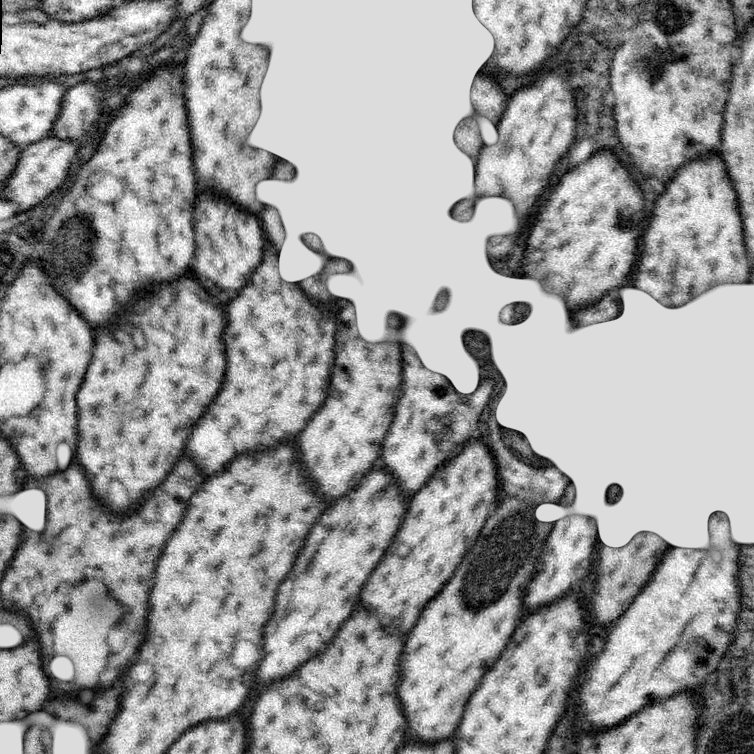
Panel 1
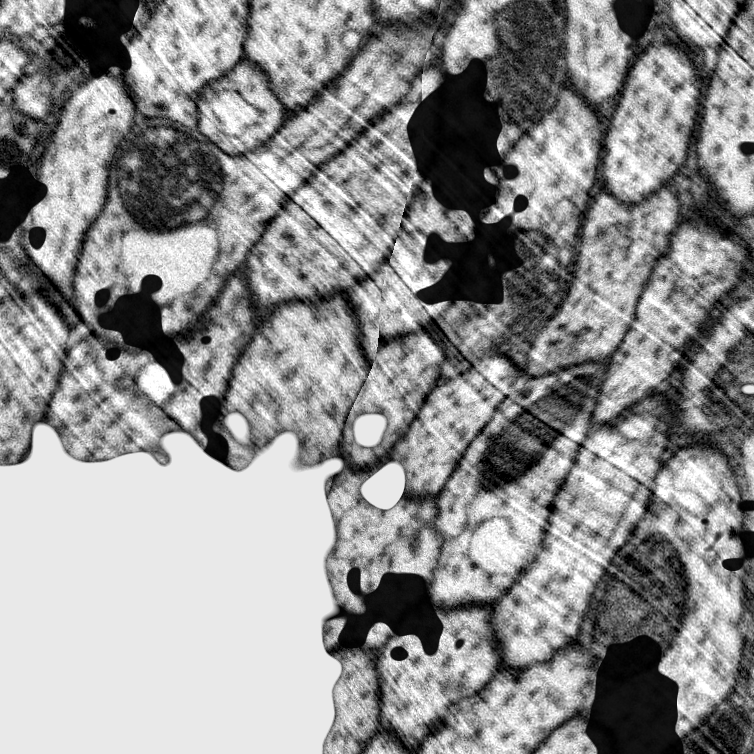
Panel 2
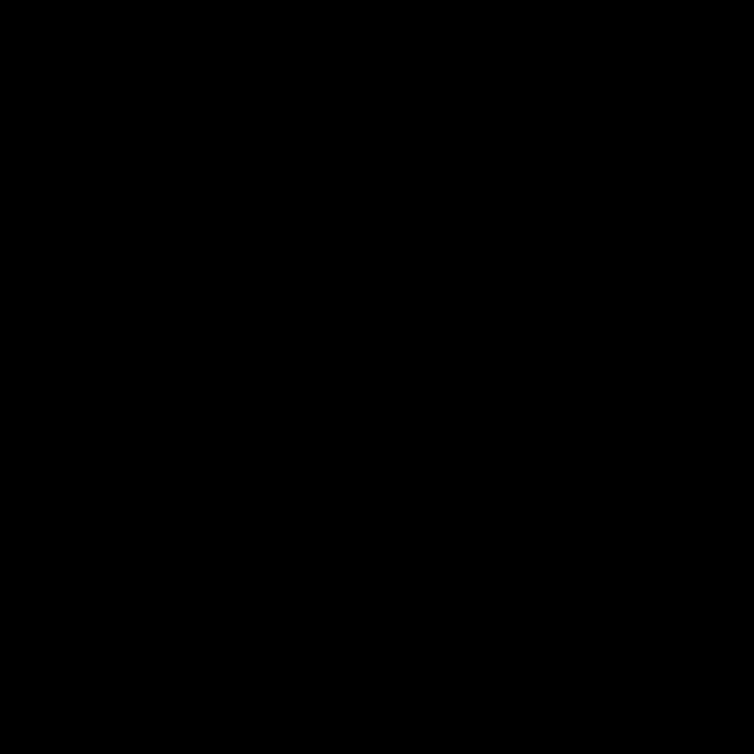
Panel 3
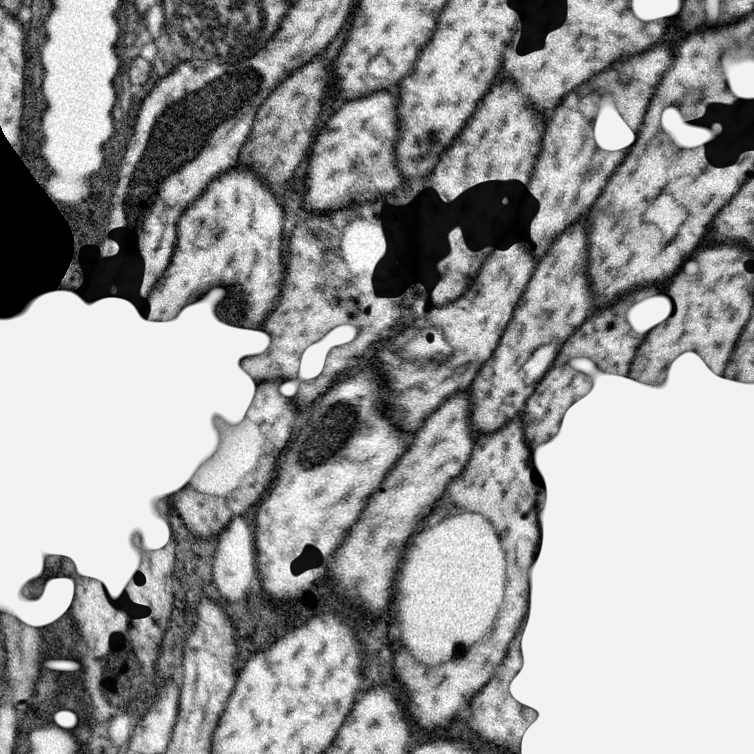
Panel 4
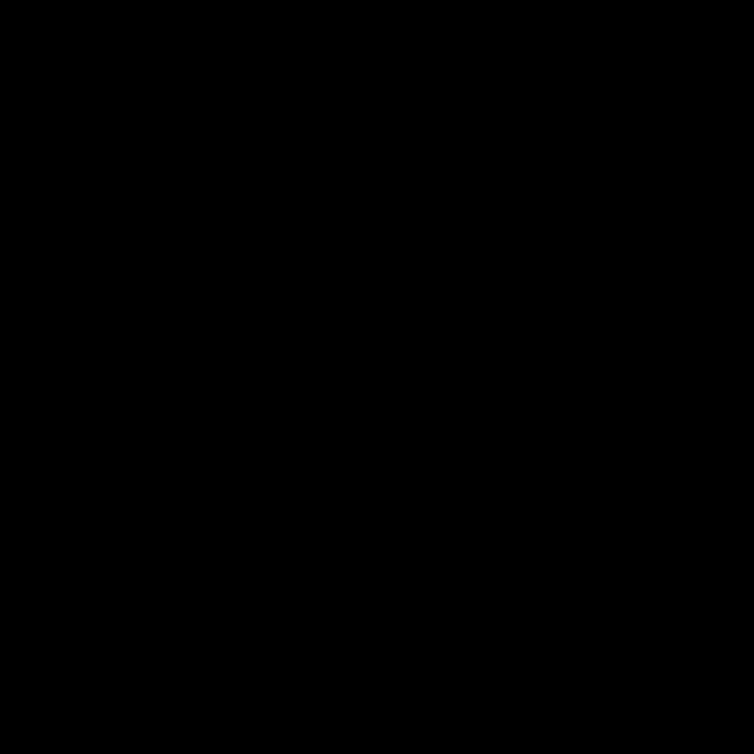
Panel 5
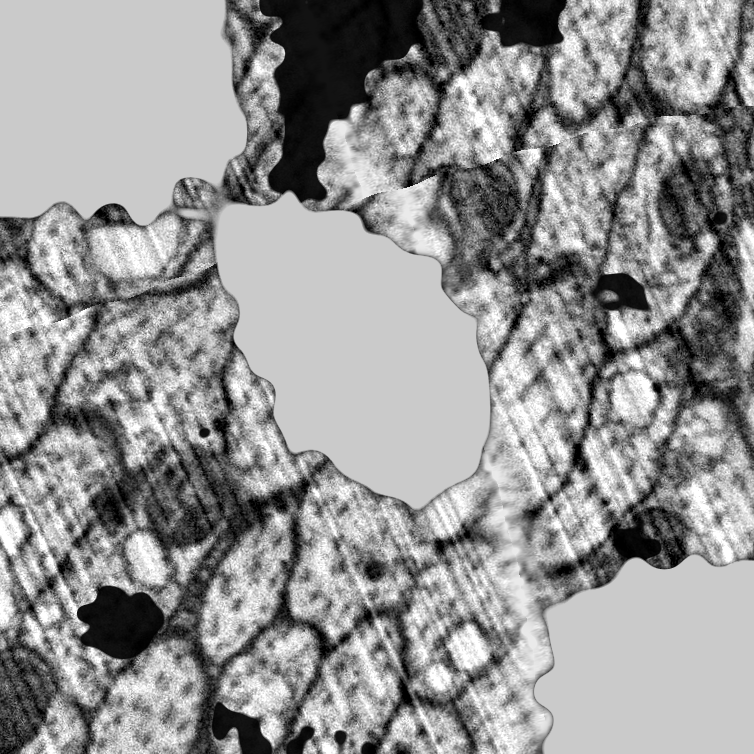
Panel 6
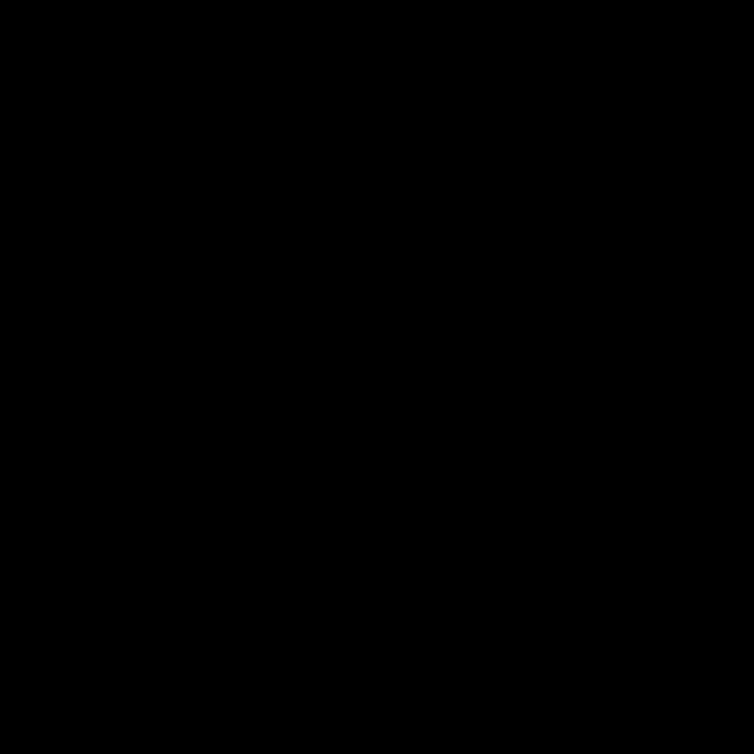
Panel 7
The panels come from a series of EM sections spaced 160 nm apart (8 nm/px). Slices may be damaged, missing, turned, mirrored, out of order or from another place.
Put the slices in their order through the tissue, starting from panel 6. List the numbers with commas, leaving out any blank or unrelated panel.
6, 2, 1, 4

